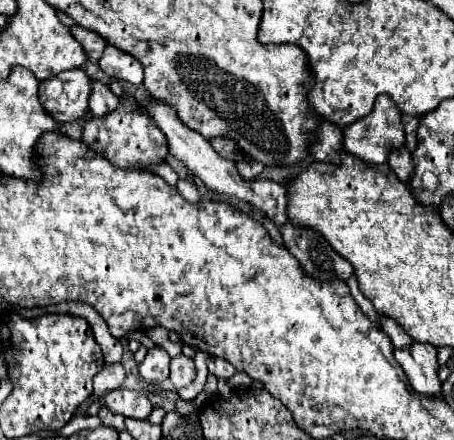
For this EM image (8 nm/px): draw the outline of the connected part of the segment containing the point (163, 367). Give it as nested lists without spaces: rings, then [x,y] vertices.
[[[161,347],[149,349],[147,357],[139,365],[141,379],[145,379],[147,383],[161,383],[163,379],[169,377],[169,361],[171,361],[171,357],[167,355],[165,349],[161,349]]]

